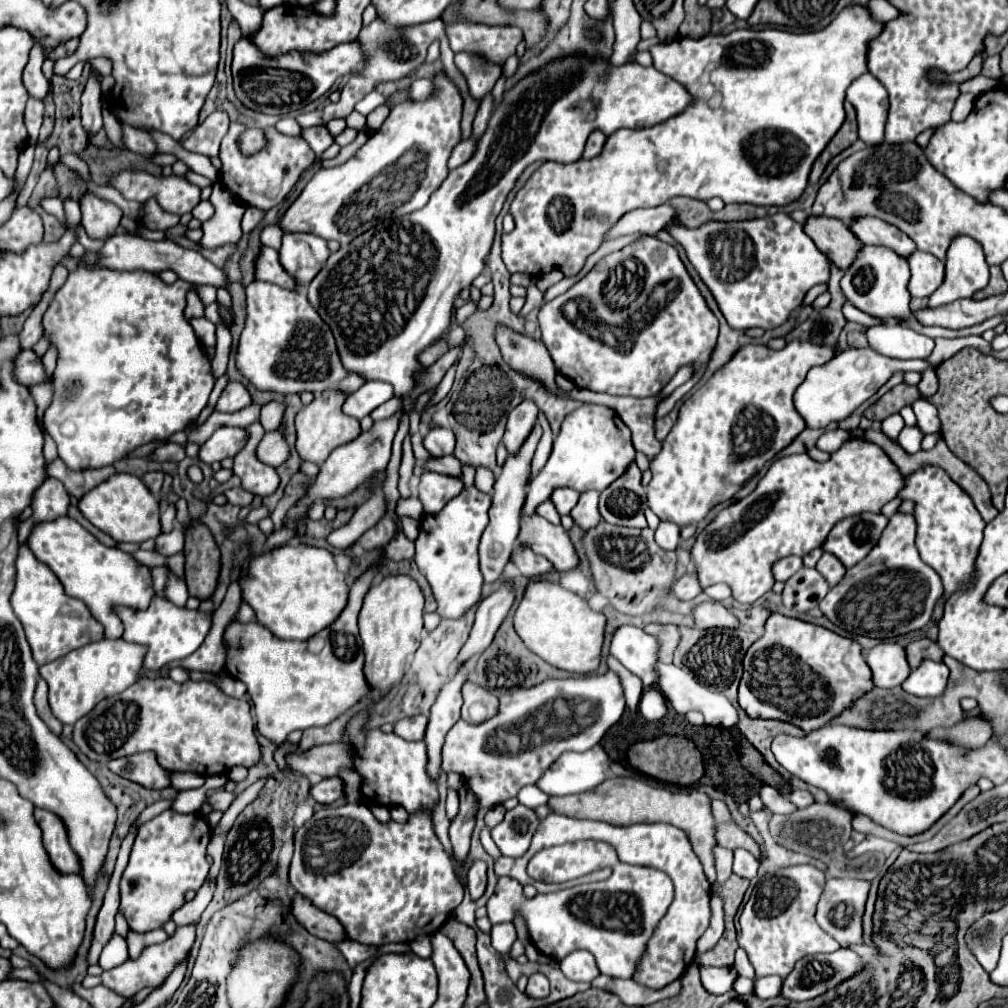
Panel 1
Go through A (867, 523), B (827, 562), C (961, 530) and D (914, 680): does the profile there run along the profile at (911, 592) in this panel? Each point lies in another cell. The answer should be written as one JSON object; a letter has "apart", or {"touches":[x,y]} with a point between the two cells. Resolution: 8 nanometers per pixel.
{"A":{"touches":[872,547]},"B":{"touches":[841,579]},"C":{"touches":[921,558]},"D":"apart"}

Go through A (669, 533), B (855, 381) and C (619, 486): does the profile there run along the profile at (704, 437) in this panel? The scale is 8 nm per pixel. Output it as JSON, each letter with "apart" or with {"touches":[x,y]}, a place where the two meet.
{"A":{"touches":[672,522]},"B":{"touches":[799,385]},"C":{"touches":[646,496]}}

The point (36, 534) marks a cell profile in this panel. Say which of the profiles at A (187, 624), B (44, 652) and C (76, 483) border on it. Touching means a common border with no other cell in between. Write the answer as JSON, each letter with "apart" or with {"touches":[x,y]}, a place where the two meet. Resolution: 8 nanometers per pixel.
{"A":{"touches":[129,607]},"B":{"touches":[64,589]},"C":"apart"}

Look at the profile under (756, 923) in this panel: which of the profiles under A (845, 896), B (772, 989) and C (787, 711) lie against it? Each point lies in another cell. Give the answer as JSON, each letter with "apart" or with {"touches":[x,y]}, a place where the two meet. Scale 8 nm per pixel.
{"A":{"touches":[817,922]},"B":{"touches":[770,975]},"C":"apart"}

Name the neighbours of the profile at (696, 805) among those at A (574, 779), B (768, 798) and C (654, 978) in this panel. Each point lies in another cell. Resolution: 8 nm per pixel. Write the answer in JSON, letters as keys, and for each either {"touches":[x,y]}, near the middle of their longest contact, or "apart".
{"A":{"touches":[581,792]},"B":"apart","C":{"touches":[687,839]}}

